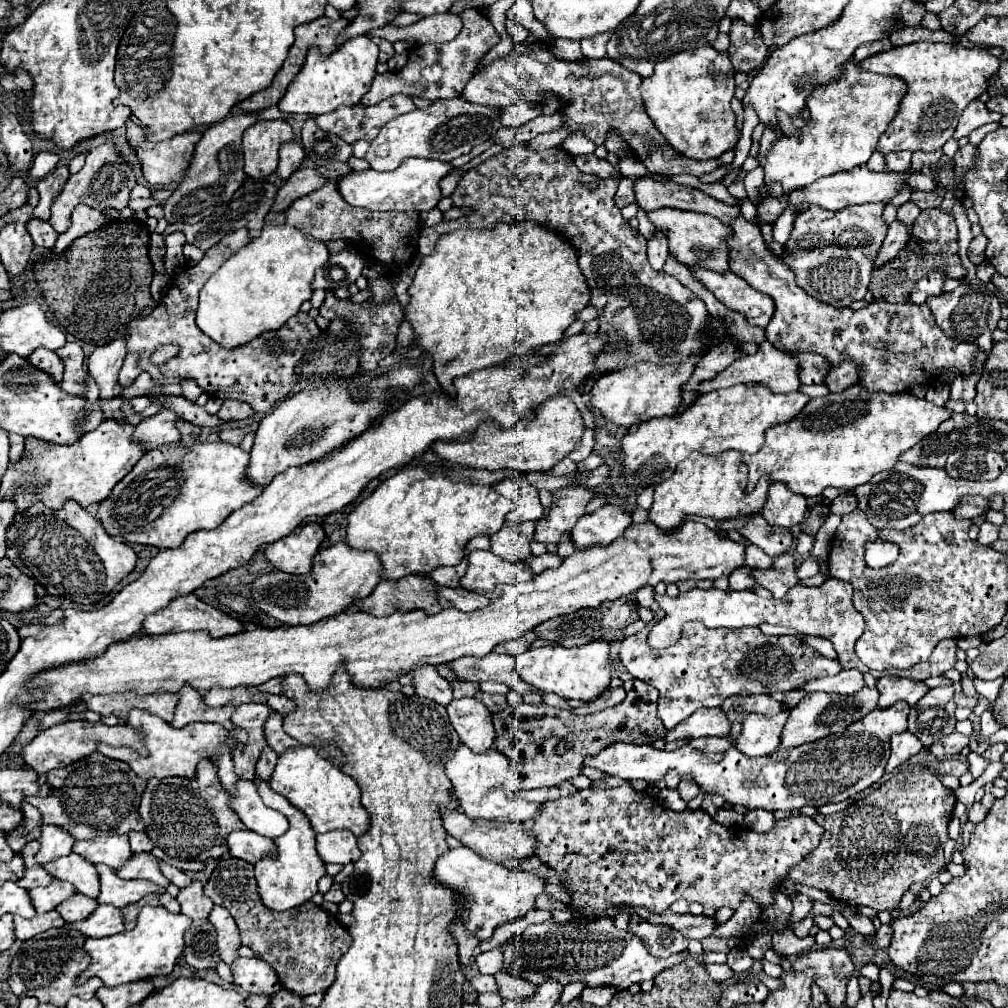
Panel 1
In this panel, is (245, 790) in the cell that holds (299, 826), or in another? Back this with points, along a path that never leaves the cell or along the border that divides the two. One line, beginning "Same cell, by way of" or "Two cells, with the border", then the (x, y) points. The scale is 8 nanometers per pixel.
Two cells, with the border (254, 781), (262, 802), (271, 809), (281, 812), (289, 822), (288, 831), (273, 840)

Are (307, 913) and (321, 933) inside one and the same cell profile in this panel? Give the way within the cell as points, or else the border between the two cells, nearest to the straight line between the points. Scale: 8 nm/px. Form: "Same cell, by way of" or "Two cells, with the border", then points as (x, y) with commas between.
Same cell, by way of (319, 925)

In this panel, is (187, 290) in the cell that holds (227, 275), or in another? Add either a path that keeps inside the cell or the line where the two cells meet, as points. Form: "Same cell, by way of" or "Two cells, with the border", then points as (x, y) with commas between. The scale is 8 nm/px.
Two cells, with the border (251, 239), (245, 246), (236, 250), (220, 266), (220, 269), (210, 276), (210, 279), (200, 290), (195, 321), (198, 328), (212, 338), (212, 340)

